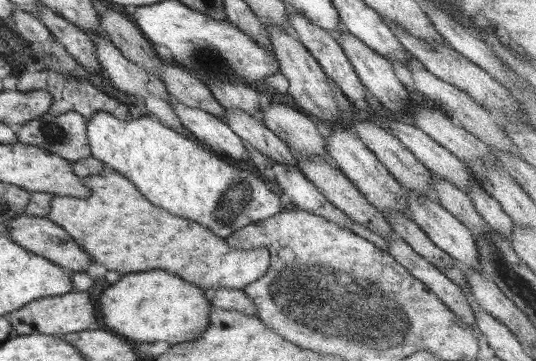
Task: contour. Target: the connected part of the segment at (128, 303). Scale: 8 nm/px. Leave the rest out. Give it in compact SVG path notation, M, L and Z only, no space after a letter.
M165 270L125 274L117 284L103 290L99 310L109 330L131 342L168 342L170 345L201 338L209 327L211 301L205 290Z

